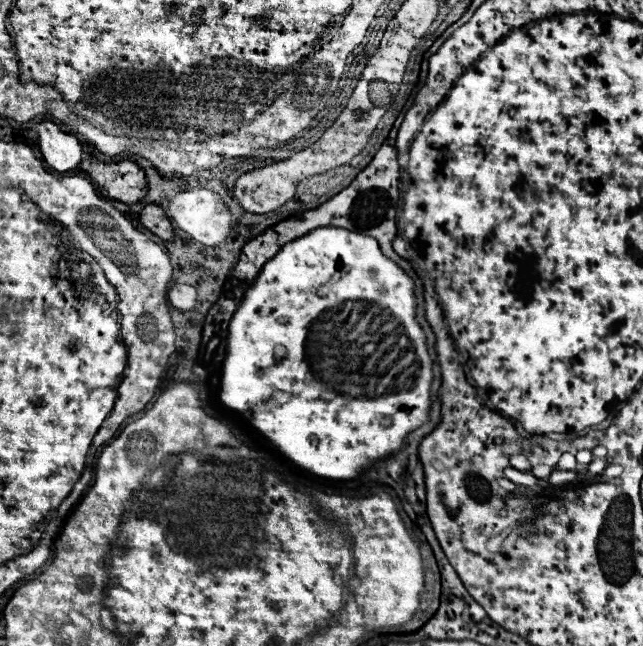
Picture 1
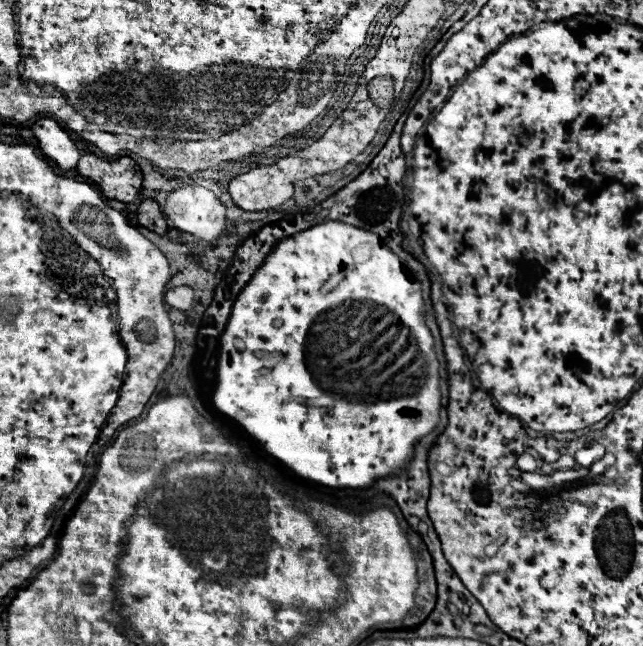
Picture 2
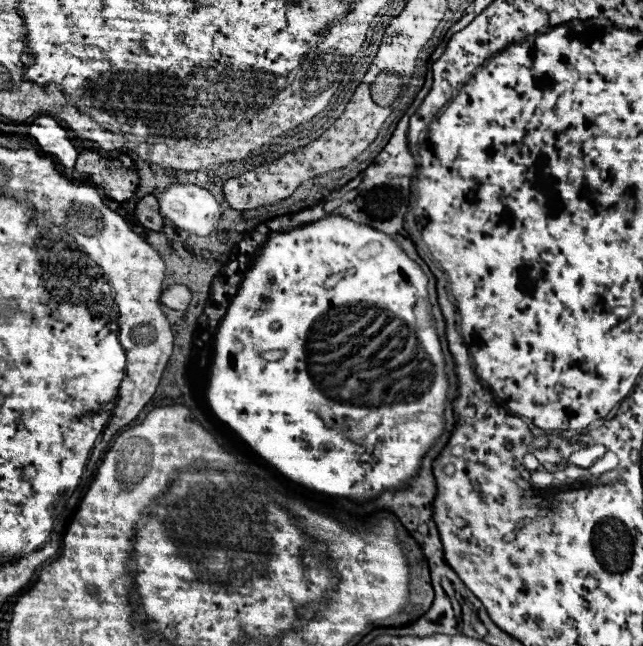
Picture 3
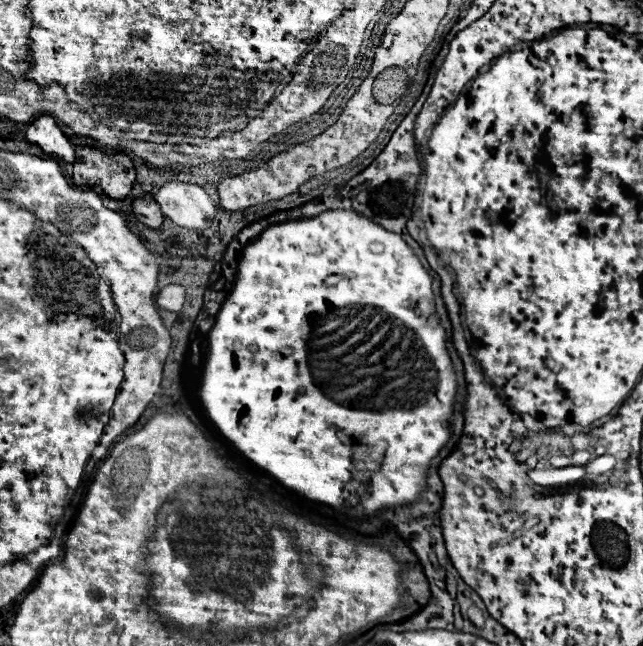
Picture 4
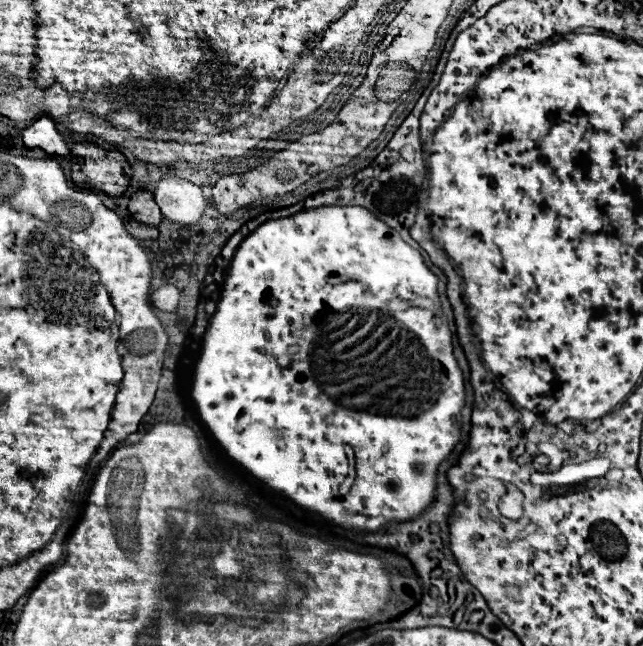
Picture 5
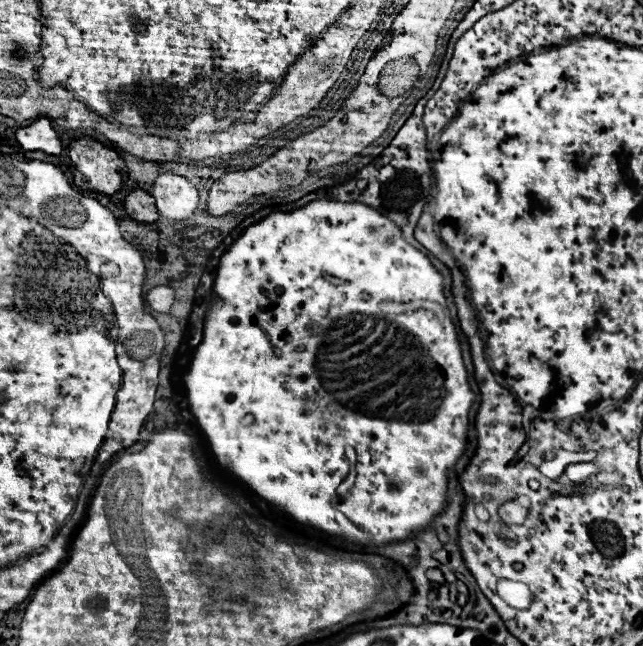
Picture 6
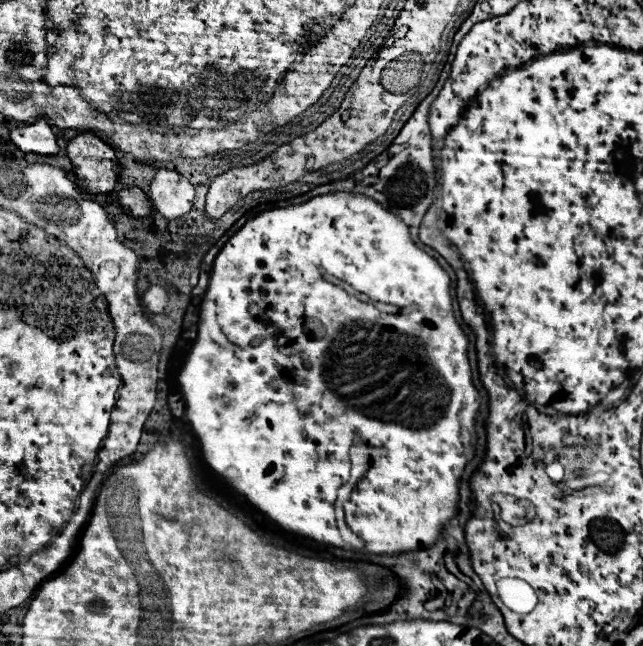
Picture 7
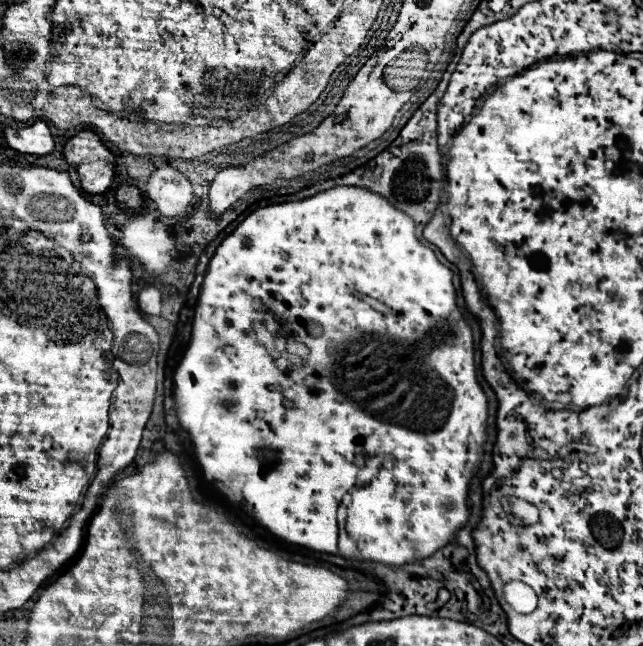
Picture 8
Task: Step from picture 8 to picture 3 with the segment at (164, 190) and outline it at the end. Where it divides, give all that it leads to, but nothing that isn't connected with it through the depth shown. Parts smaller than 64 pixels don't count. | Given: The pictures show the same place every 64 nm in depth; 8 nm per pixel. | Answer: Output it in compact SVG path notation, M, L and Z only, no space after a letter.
M172 184L170 188L166 188L166 192L160 198L162 216L172 220L176 228L192 232L196 236L210 236L218 228L222 210L224 210L222 204L210 192L196 184Z

